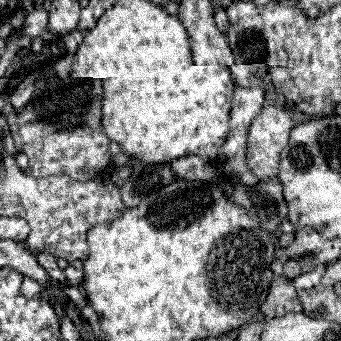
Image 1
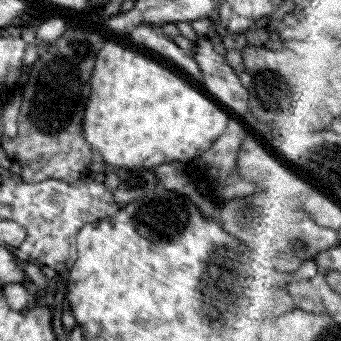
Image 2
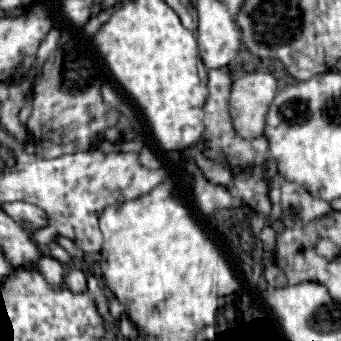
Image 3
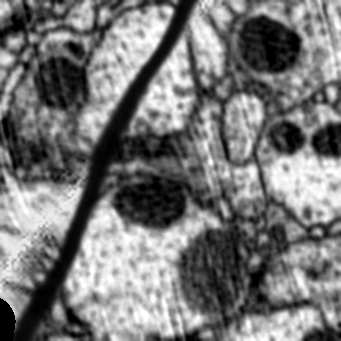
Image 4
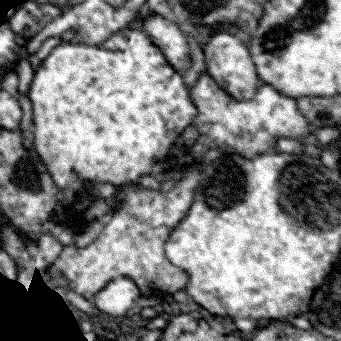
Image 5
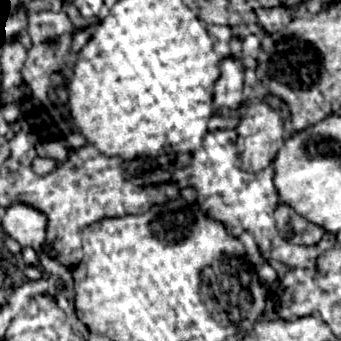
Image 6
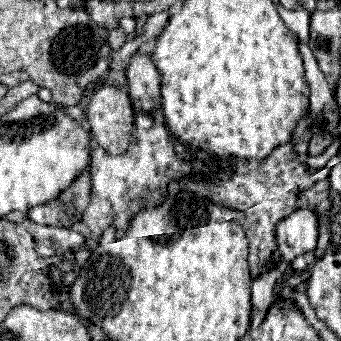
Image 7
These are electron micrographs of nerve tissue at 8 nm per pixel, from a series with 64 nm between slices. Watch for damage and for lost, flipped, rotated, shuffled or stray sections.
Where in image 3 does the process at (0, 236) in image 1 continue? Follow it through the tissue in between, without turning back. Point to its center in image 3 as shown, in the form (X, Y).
(28, 215)

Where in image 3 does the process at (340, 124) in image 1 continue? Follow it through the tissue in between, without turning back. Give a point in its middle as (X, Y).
(326, 132)

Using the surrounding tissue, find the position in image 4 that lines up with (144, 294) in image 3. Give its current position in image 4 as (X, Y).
(90, 292)

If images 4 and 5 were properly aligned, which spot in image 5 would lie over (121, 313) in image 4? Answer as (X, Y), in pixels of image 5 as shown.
(273, 285)

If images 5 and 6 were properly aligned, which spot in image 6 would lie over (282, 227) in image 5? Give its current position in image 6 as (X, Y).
(186, 290)

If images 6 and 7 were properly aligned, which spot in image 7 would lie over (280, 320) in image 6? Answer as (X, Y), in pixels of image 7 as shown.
(55, 311)

